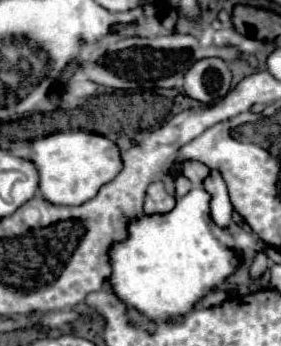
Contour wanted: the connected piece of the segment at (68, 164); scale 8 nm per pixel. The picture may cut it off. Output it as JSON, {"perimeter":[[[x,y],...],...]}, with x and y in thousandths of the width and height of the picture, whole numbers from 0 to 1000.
{"perimeter":[[[288,376],[125,399],[110,405],[103,445],[89,457],[125,474],[139,497],[139,561],[181,590],[295,590],[345,561],[352,538],[381,532],[395,514],[409,514],[409,503],[423,503],[416,422],[352,387]]]}

